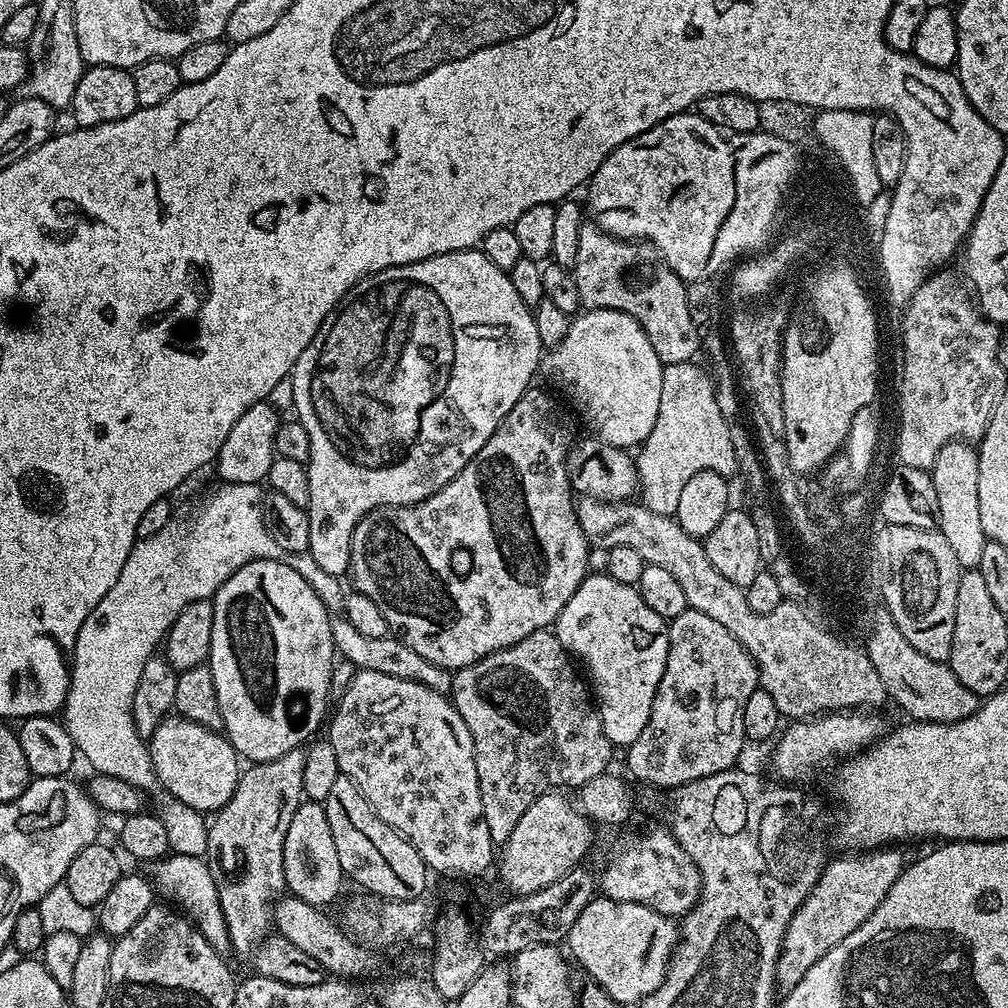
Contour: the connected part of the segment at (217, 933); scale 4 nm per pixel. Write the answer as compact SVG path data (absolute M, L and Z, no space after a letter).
M169 854L163 860L151 865L150 879L159 895L171 902L183 915L187 916L215 952L228 954L232 952L232 943L226 930L226 918L222 918L222 906L218 902L218 890L214 886L214 878L210 878L207 863L199 856L177 856Z

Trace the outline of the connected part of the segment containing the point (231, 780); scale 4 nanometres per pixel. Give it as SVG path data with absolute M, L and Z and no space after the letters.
M169 714L160 723L158 730L154 730L154 734L147 741L146 750L152 759L156 777L160 779L161 789L181 800L186 806L205 814L215 814L222 806L226 806L240 781L242 760L237 756L228 737L215 728L198 726L198 722L190 722L190 718L179 714Z

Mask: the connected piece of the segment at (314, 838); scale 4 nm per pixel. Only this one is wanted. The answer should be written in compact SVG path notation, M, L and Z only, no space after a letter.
M301 802L298 810L294 810L294 818L290 818L290 830L286 830L284 883L287 891L308 904L328 906L324 904L330 903L339 894L340 880L344 879L323 803Z

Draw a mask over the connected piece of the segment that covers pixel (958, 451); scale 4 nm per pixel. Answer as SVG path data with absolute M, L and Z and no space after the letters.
M951 440L938 452L934 458L930 475L934 494L938 494L938 522L939 532L944 535L946 542L950 542L950 550L954 550L954 558L958 558L961 569L979 568L982 562L982 549L988 545L988 535L982 530L982 518L978 507L978 458L979 451L969 441Z

